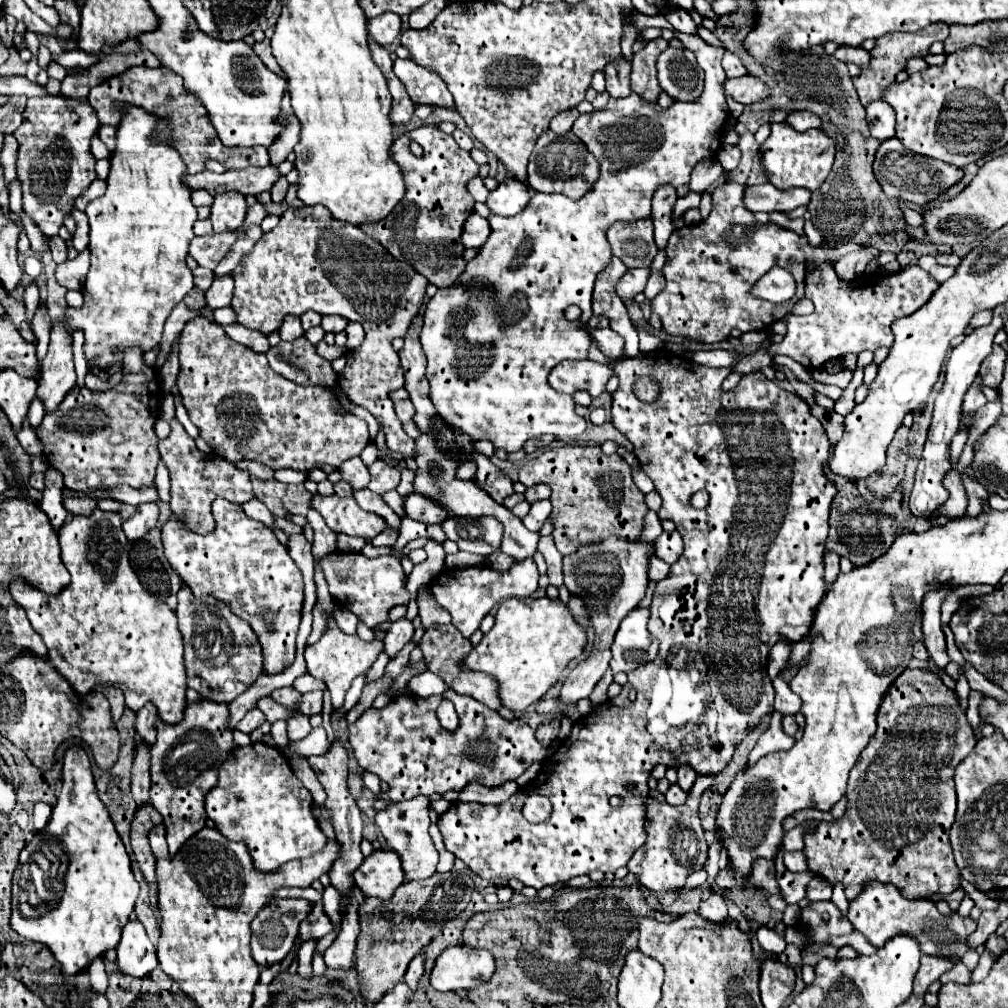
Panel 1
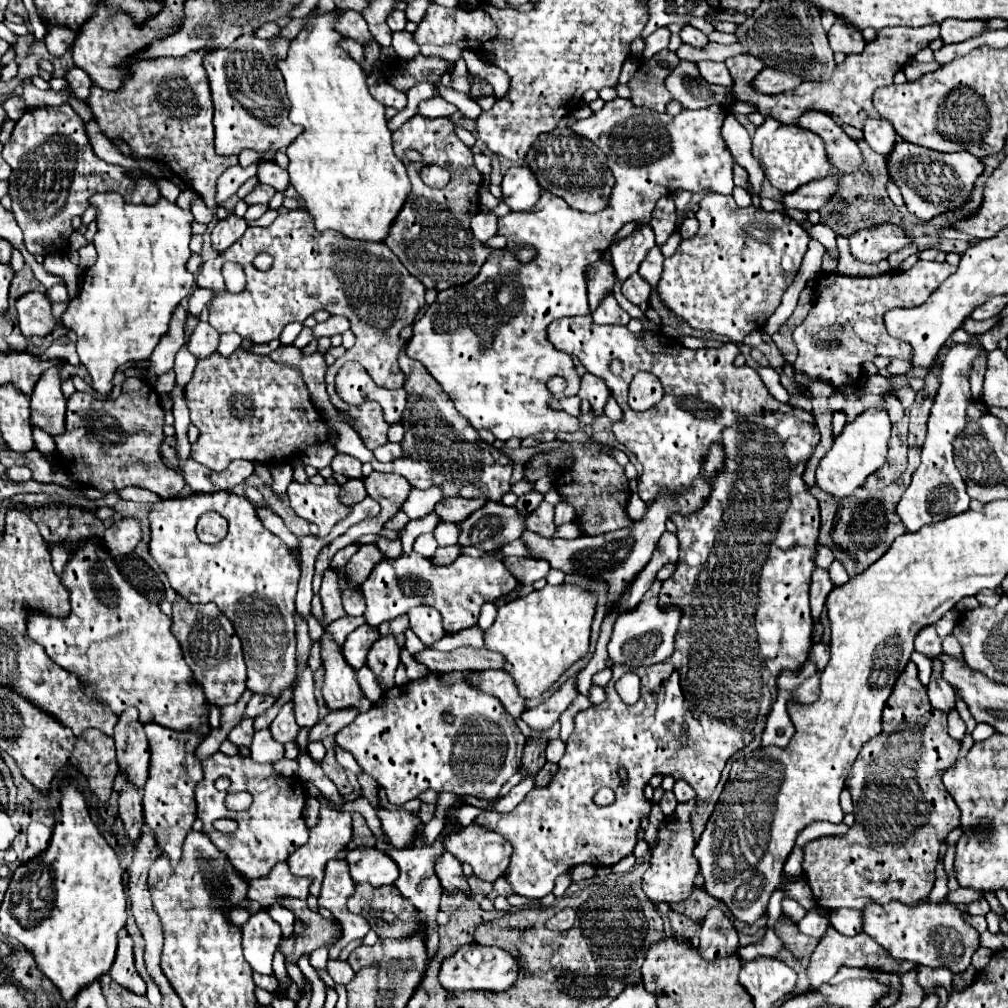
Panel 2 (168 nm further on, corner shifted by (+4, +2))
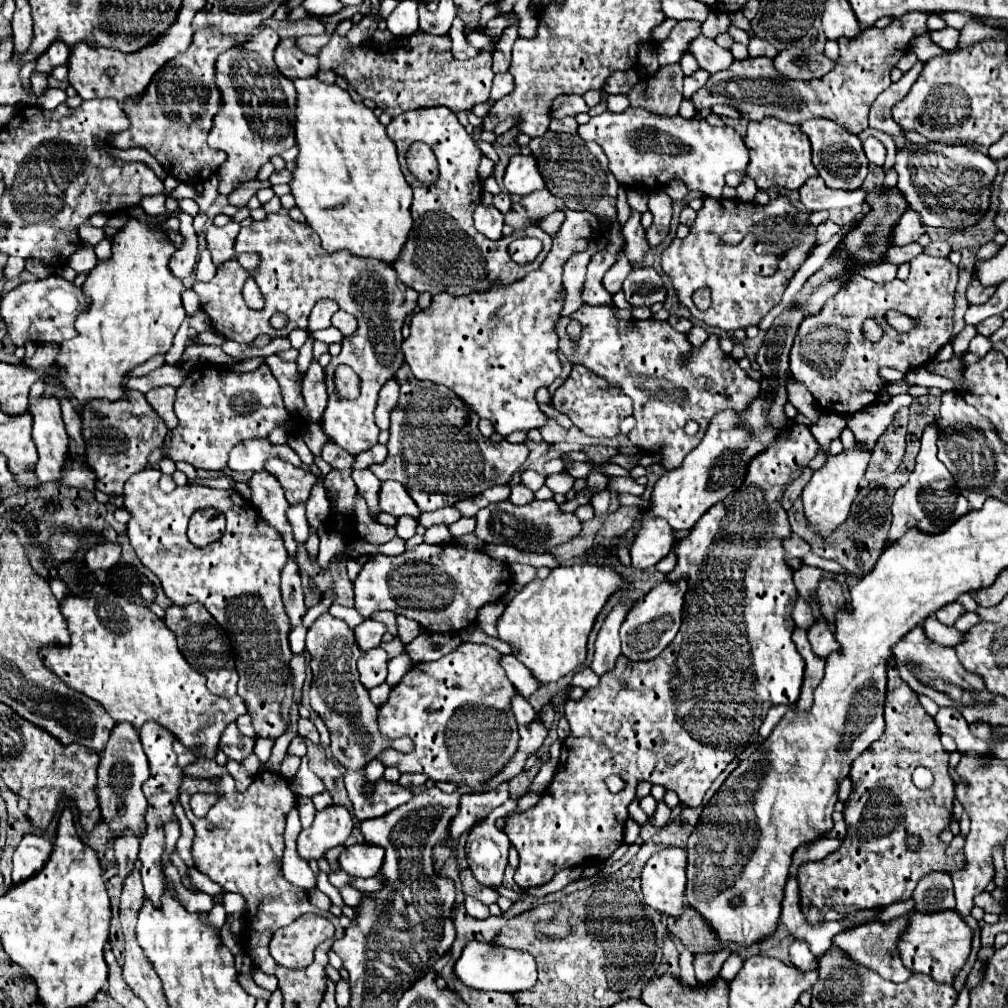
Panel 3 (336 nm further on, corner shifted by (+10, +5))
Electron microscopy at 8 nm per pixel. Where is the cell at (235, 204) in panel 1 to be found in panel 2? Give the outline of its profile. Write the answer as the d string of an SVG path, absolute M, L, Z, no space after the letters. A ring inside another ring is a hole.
M229 211L229 215L221 221L217 221L211 237L213 237L213 247L221 253L225 251L229 245L233 245L247 229L247 223L245 219L237 217L235 211Z

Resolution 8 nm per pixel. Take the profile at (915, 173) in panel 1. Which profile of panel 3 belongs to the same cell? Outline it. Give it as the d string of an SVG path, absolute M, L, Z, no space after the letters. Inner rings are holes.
M909 144L897 152L895 170L899 174L897 188L909 206L921 216L925 226L965 230L979 222L991 204L991 184L997 176L995 162L973 146L945 144Z

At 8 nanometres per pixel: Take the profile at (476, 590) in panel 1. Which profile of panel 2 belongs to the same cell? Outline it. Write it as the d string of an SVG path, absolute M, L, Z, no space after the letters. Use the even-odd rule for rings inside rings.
M417 553L401 555L399 561L401 569L397 569L395 561L391 559L377 563L365 581L365 589L361 589L367 603L365 619L373 627L407 613L415 605L433 605L443 615L445 631L459 633L467 627L477 625L479 609L483 603L493 603L499 597L509 595L517 587L517 579L503 567L501 561L493 557L473 559L459 555L451 565L445 567L435 567L429 559L419 557Z

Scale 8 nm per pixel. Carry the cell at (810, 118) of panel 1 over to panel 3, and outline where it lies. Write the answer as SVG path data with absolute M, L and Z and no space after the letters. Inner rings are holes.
M813 118L801 124L801 130L807 134L811 148L813 148L813 164L823 178L825 186L833 190L859 190L865 176L869 162L863 152L863 144L857 136L849 134L843 126L837 126L835 122L827 122L825 118Z

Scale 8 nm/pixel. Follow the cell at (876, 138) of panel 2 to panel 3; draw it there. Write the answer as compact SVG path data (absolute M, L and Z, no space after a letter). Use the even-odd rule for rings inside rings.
M867 138L865 142L863 142L863 148L865 148L865 154L867 154L867 158L869 158L869 162L871 164L875 164L875 166L879 166L879 168L883 168L883 164L885 164L885 146L877 140L877 138Z

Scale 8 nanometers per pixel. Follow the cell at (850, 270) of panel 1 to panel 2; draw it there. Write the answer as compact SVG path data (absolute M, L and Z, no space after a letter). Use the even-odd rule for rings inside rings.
M877 225L871 229L859 229L849 237L851 255L861 263L877 263L887 259L889 253L909 245L909 239L897 225Z

